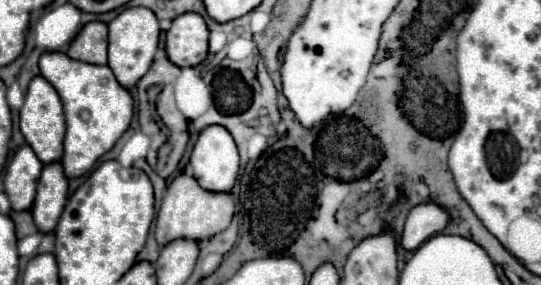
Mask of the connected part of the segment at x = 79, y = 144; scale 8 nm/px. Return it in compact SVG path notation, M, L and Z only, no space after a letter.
M44 53L40 57L40 75L54 85L58 91L62 105L64 105L64 115L66 115L66 137L64 137L64 157L62 157L62 167L66 167L68 177L78 177L94 167L94 163L114 147L114 143L122 137L122 133L128 129L134 113L134 101L128 89L124 89L112 69L108 65L90 65L82 63L76 59L70 59L66 53Z

